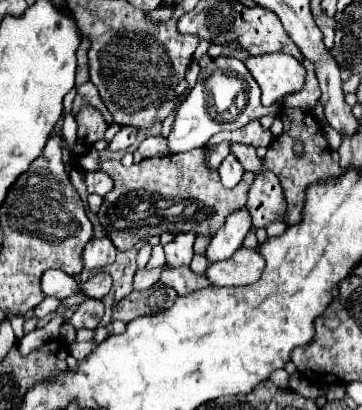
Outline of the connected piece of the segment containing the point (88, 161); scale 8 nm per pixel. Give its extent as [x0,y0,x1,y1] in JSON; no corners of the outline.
[79,148,100,172]

